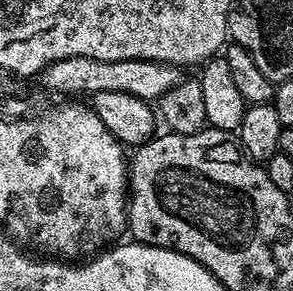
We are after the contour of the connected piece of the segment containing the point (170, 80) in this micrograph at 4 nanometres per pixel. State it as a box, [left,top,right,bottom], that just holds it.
[38,56,181,102]

